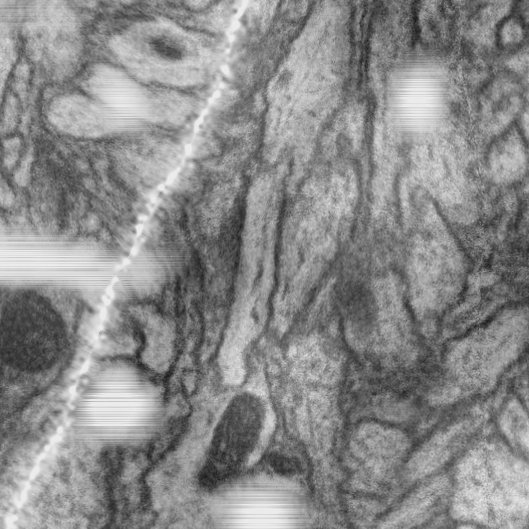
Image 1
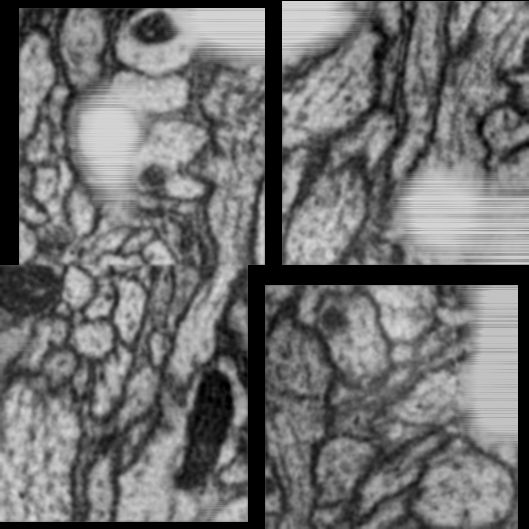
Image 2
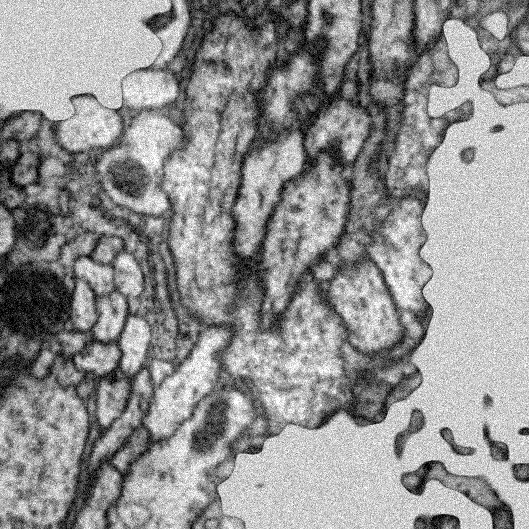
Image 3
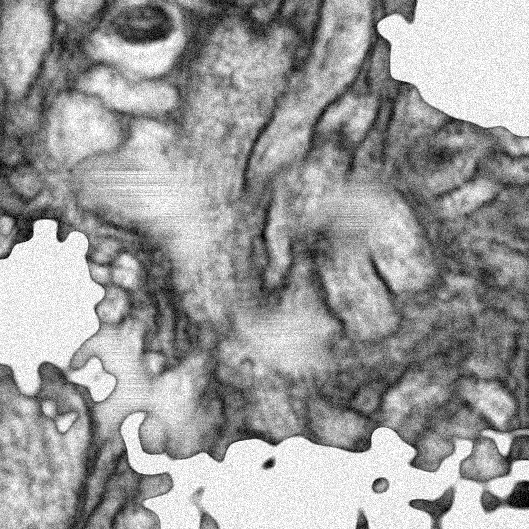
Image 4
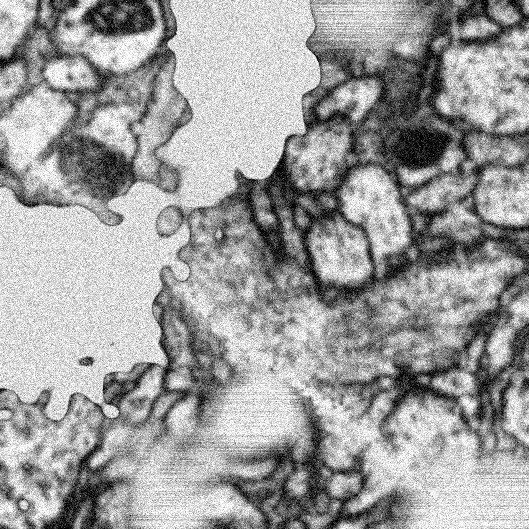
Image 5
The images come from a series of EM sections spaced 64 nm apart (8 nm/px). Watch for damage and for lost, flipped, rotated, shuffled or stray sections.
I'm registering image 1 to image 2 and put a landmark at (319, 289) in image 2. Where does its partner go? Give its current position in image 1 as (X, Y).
(342, 258)

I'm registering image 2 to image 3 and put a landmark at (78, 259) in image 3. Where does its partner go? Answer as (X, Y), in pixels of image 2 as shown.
(100, 258)

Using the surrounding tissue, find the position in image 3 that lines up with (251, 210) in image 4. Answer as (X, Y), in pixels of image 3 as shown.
(248, 219)

